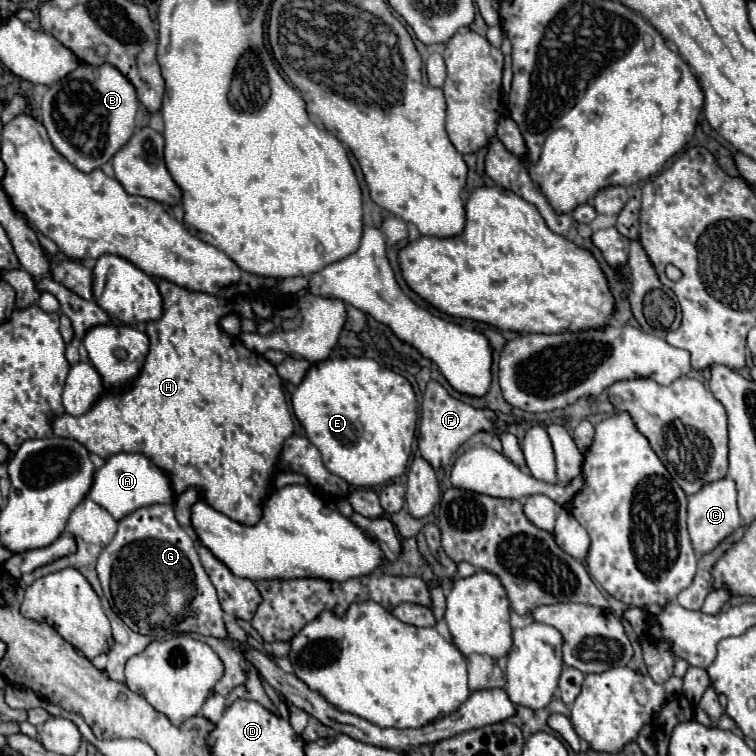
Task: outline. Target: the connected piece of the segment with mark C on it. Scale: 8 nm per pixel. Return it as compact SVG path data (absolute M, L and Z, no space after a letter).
M722 478L704 486L698 494L688 498L688 532L696 552L712 552L726 536L730 536L740 526L740 514L736 508L736 484L732 478Z

